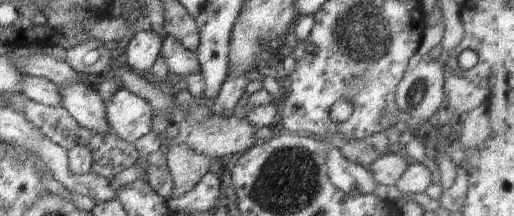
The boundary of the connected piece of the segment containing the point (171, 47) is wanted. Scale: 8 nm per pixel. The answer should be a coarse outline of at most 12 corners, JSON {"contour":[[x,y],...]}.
{"contour":[[166,34],[161,46],[169,72],[201,72],[197,54]]}

